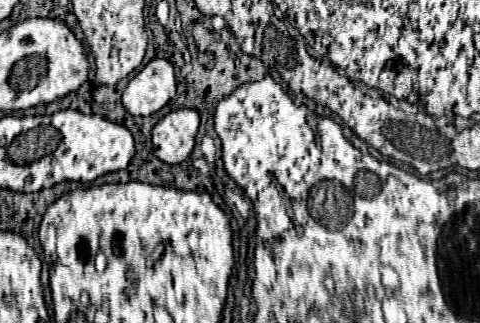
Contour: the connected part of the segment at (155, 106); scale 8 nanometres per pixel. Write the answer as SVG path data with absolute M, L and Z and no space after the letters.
M150 60L126 86L122 104L132 116L150 116L176 96L174 66L170 60Z

